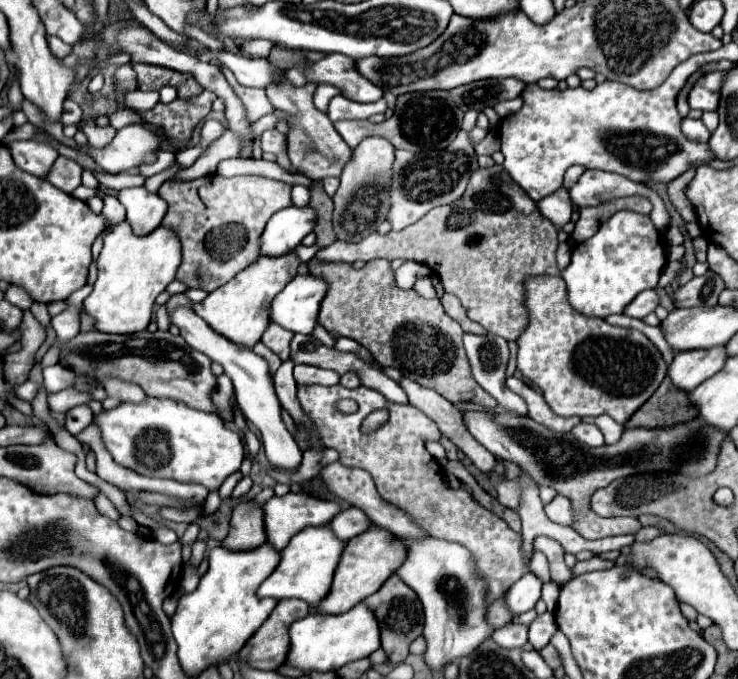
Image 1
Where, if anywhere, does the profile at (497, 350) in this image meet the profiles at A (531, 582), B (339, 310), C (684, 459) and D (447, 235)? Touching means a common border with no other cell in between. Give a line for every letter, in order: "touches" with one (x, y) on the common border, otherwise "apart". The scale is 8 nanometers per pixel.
A: apart
B: touches (472, 374)
C: touches (515, 414)
D: touches (497, 335)

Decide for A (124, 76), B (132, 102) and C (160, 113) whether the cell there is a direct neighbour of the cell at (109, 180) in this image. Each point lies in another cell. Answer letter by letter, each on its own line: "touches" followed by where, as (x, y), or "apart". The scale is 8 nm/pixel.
A: apart
B: apart
C: apart

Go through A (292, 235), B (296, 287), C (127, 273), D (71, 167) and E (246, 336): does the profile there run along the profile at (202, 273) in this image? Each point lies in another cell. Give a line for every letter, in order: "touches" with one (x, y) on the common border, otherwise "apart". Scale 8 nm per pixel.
A: touches (265, 225)
B: apart
C: touches (180, 246)
D: apart
E: touches (234, 276)

